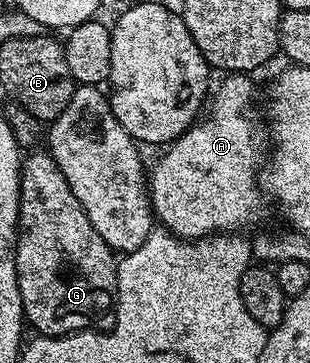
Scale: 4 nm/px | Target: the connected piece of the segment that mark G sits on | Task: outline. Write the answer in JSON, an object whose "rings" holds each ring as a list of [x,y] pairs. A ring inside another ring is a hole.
{"rings":[[[38,148],[27,153],[22,160],[20,176],[20,200],[18,201],[18,251],[16,272],[22,301],[22,316],[35,326],[42,336],[58,338],[61,334],[77,334],[87,329],[93,318],[109,315],[114,309],[118,292],[118,264],[115,251],[92,228],[80,200],[72,196],[64,172],[45,149]]]}

